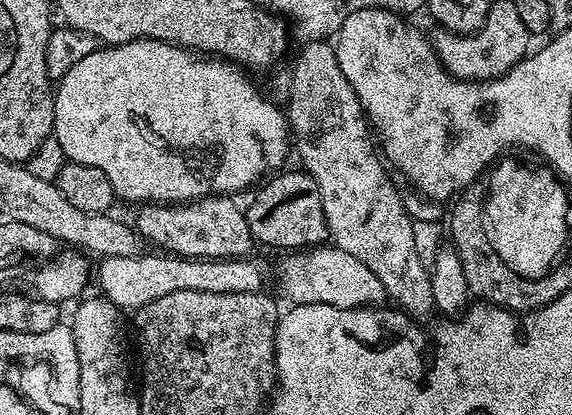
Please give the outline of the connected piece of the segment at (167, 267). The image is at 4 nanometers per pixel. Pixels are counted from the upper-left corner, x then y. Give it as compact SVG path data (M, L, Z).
M138 255L136 257L107 257L100 262L101 266L96 266L95 281L101 284L104 300L116 305L122 311L136 311L141 309L147 303L155 303L155 299L163 299L163 295L171 295L171 291L215 291L216 293L260 293L266 288L265 280L270 280L271 273L265 270L265 265L261 261L249 261L250 259L190 259L188 257L178 257L176 255L159 255L161 257L145 257Z

